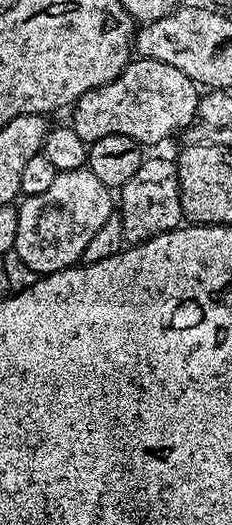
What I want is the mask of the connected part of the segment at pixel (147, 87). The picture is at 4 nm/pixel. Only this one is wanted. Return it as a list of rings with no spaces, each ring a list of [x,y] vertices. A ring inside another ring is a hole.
[[[137,58],[130,61],[129,65],[121,71],[117,78],[113,78],[107,84],[87,92],[83,97],[78,98],[71,107],[71,125],[75,132],[86,144],[98,142],[103,136],[127,136],[134,138],[138,144],[145,142],[161,142],[164,138],[169,138],[172,134],[177,134],[180,130],[189,125],[194,125],[197,116],[197,100],[199,97],[198,83],[193,82],[179,68],[171,64],[163,64],[159,60],[150,58]]]

